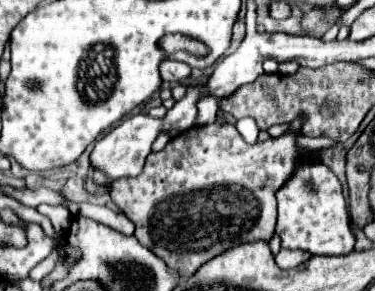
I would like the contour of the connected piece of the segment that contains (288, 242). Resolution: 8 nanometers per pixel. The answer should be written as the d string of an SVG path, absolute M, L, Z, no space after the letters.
M302 165L296 175L290 179L288 185L284 185L278 193L278 225L276 225L276 235L282 239L284 249L302 249L308 251L310 255L340 255L340 253L350 253L354 249L354 233L350 227L348 211L346 211L346 201L342 197L342 187L336 179L336 175L324 165Z

